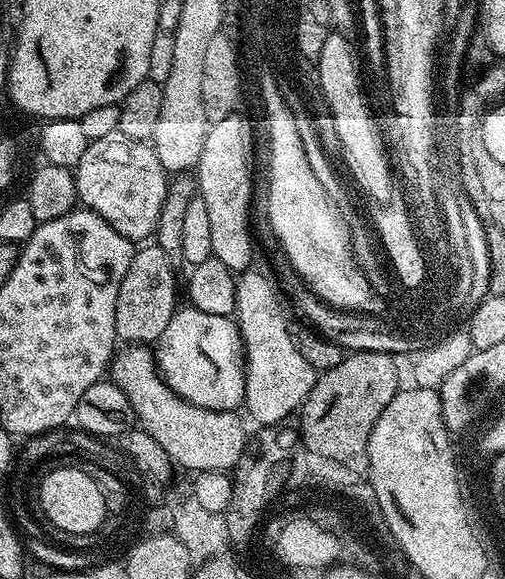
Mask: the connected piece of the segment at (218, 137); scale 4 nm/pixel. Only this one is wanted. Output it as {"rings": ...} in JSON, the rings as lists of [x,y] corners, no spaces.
{"rings":[[[242,113],[211,123],[197,168],[197,195],[205,201],[205,209],[209,209],[212,256],[220,259],[233,273],[248,270],[255,247],[257,249],[250,217],[252,169],[248,162],[254,161],[252,124],[252,120],[247,120]]]}

